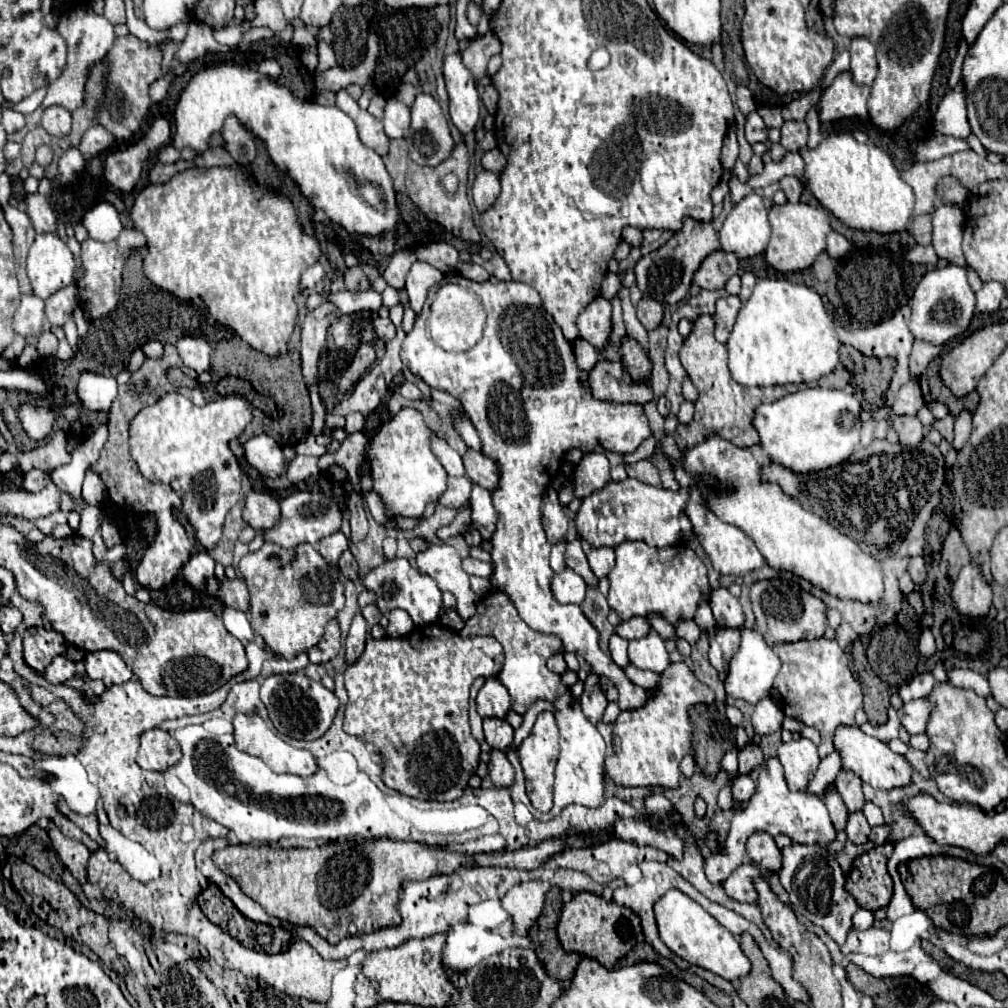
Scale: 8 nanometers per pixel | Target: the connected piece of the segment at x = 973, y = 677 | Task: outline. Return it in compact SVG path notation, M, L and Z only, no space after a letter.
M951 670L949 672L949 684L959 686L959 688L971 688L975 690L975 694L989 698L991 696L991 686L989 680L973 670Z

